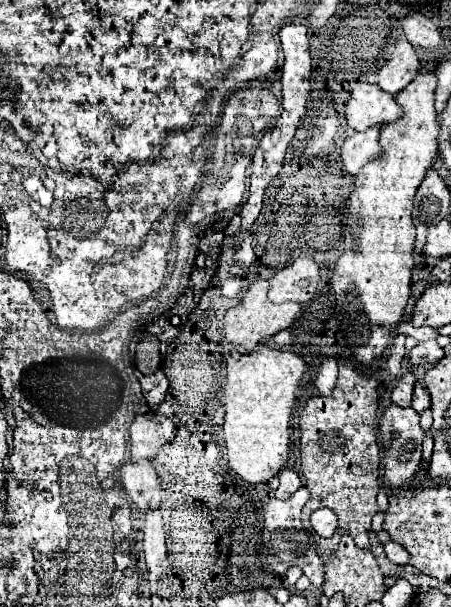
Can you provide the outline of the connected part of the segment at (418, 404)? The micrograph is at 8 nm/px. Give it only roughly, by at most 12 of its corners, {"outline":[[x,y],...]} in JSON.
{"outline":[[417,382],[411,408],[423,412],[429,408],[427,390]]}

